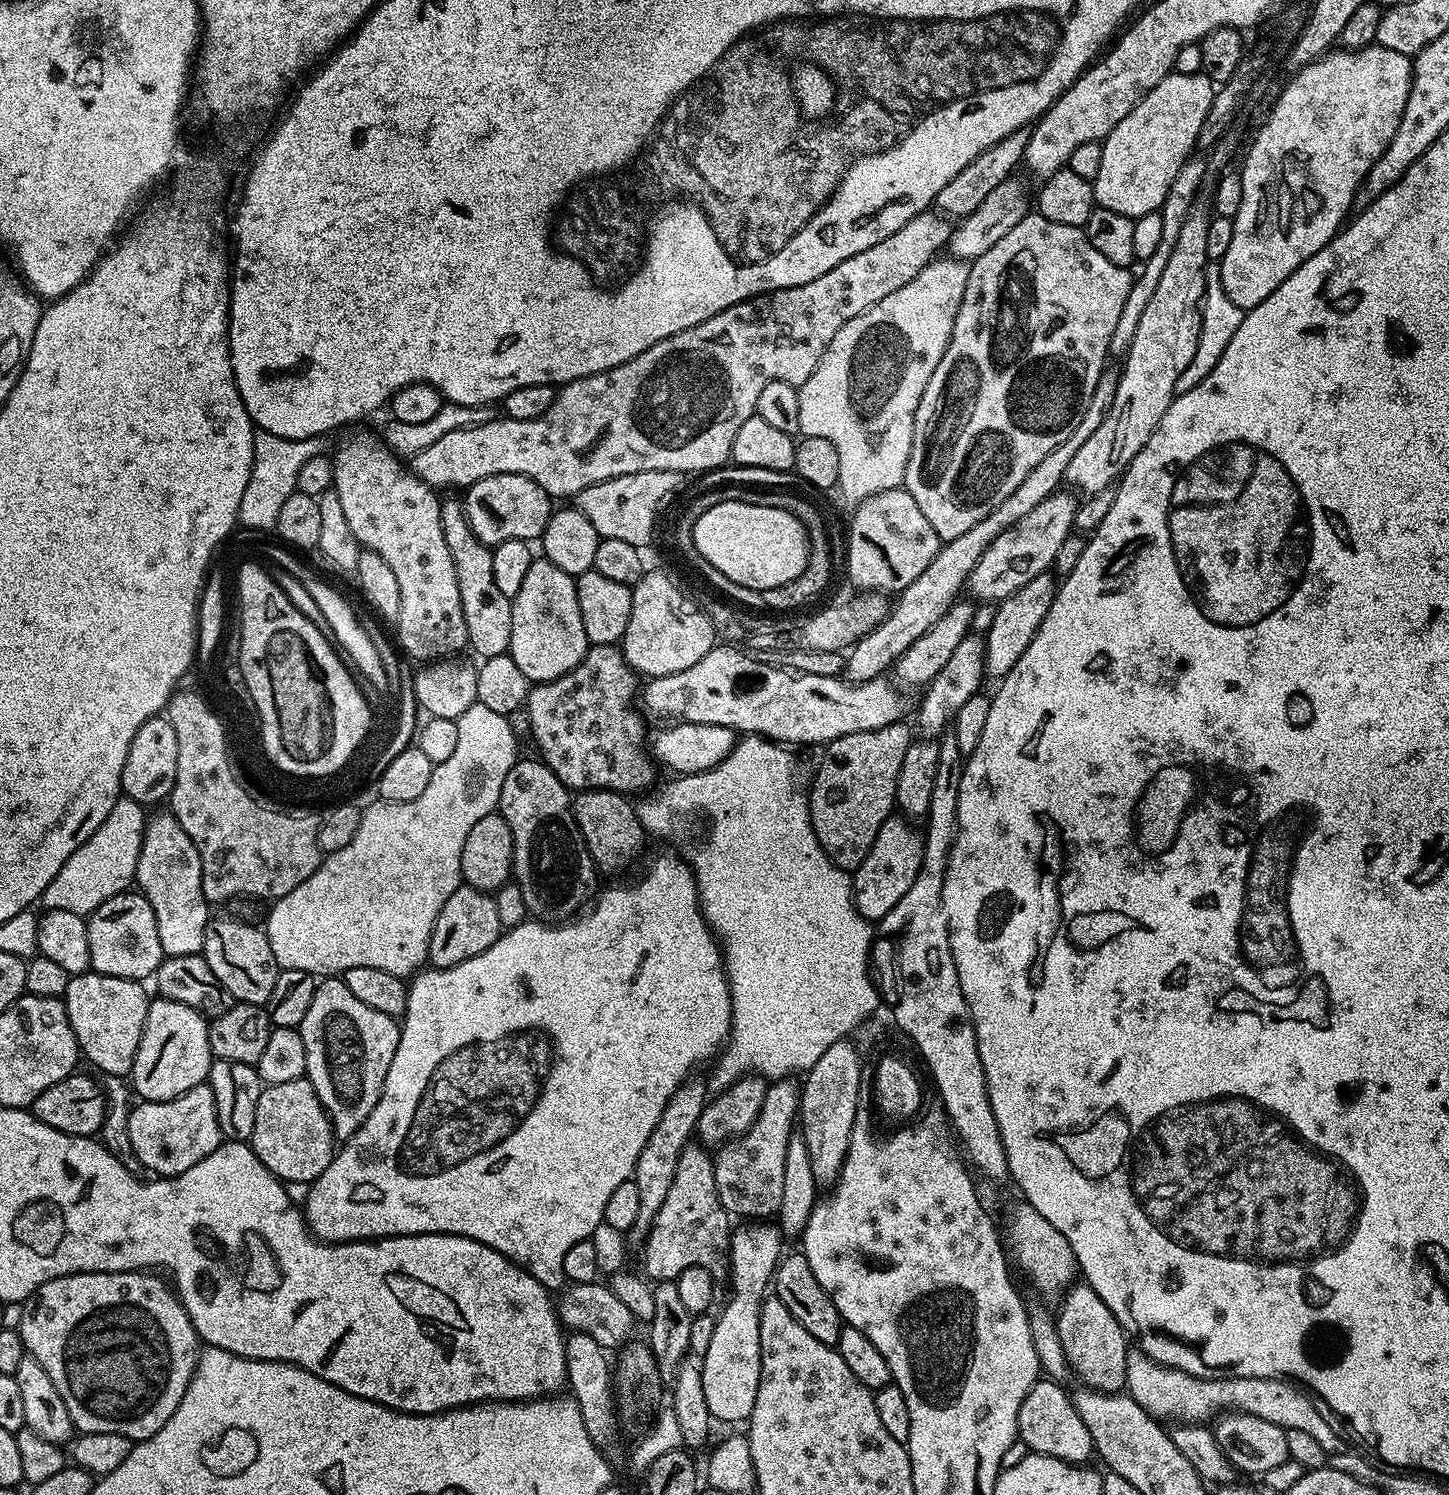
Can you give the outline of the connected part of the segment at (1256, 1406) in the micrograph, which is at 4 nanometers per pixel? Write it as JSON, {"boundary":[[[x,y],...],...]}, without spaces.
{"boundary":[[[1132,1350],[1129,1351],[1128,1365],[1126,1366],[1126,1392],[1127,1395],[1134,1398],[1134,1402],[1138,1402],[1138,1406],[1145,1408],[1151,1416],[1156,1417],[1156,1419],[1161,1422],[1176,1420],[1172,1422],[1179,1422],[1180,1424],[1199,1424],[1201,1422],[1208,1422],[1208,1419],[1211,1421],[1213,1418],[1219,1417],[1222,1410],[1235,1410],[1240,1414],[1261,1416],[1262,1418],[1266,1418],[1266,1422],[1274,1422],[1286,1430],[1298,1430],[1302,1434],[1308,1435],[1310,1438],[1315,1438],[1315,1440],[1330,1454],[1335,1454],[1341,1451],[1342,1448],[1340,1437],[1337,1436],[1331,1424],[1328,1423],[1328,1420],[1320,1416],[1320,1411],[1312,1404],[1312,1399],[1301,1391],[1297,1385],[1287,1380],[1246,1379],[1241,1376],[1235,1378],[1191,1376],[1185,1372],[1180,1372],[1176,1368],[1167,1368],[1164,1364],[1154,1362],[1145,1352]]]}

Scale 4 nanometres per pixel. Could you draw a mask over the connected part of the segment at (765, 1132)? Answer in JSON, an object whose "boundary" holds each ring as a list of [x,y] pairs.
{"boundary":[[[792,1078],[768,1084],[762,1110],[746,1134],[729,1140],[715,1153],[712,1169],[716,1193],[729,1217],[772,1218],[782,1206],[782,1181],[786,1166],[786,1142],[794,1134],[800,1110],[800,1088]]]}

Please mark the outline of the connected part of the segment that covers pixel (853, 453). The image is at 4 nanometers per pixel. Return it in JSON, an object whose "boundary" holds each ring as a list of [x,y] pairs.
{"boundary":[[[938,258],[929,263],[906,286],[843,324],[838,334],[834,334],[832,345],[822,354],[814,374],[799,385],[800,432],[804,436],[826,438],[838,450],[838,492],[851,502],[903,485],[914,438],[914,414],[926,382],[930,382],[930,374],[934,374],[952,337],[954,318],[966,290],[970,268],[967,261],[955,258]]]}

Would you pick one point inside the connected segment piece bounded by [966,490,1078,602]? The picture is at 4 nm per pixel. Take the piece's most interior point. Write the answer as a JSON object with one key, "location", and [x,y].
{"location":[1029,548]}

